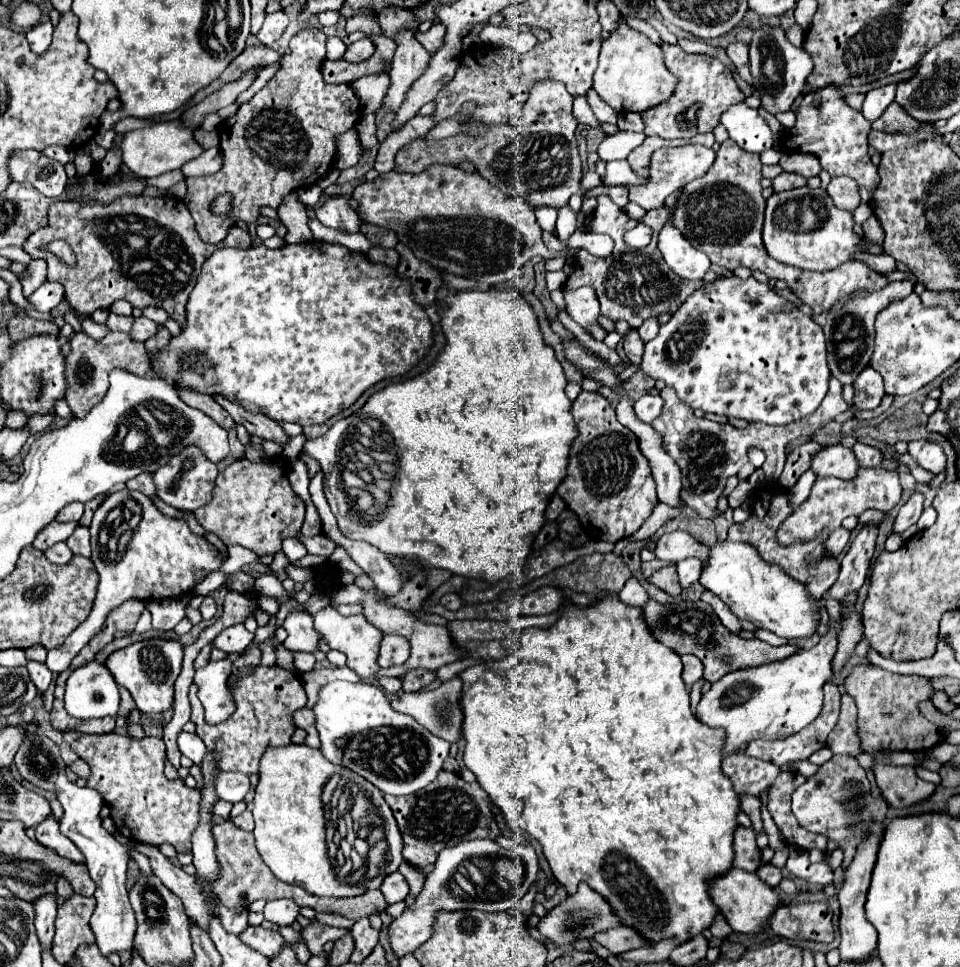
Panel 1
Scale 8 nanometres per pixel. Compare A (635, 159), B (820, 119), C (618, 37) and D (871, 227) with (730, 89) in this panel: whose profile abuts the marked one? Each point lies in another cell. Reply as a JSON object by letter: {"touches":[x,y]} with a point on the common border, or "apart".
{"A":{"touches":[663,138]},"B":"apart","C":{"touches":[675,86]},"D":"apart"}

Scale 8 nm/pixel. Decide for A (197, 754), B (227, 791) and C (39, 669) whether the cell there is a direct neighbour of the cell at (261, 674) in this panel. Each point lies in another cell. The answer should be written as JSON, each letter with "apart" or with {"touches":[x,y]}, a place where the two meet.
{"A":{"touches":[202,740]},"B":{"touches":[235,770]},"C":"apart"}

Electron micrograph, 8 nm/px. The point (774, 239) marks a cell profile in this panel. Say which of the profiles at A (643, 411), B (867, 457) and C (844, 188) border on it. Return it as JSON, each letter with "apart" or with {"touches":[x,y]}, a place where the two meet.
{"A":"apart","B":"apart","C":{"touches":[835,204]}}

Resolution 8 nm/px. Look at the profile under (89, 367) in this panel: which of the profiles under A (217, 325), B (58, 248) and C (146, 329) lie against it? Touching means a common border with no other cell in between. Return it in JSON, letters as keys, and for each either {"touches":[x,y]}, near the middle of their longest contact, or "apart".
{"A":{"touches":[148,363]},"B":"apart","C":{"touches":[134,339]}}

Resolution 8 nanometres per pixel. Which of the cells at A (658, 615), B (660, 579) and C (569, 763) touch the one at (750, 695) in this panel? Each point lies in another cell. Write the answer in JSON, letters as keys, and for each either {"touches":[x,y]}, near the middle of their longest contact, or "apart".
{"A":{"touches":[754,665]},"B":"apart","C":{"touches":[716,727]}}

